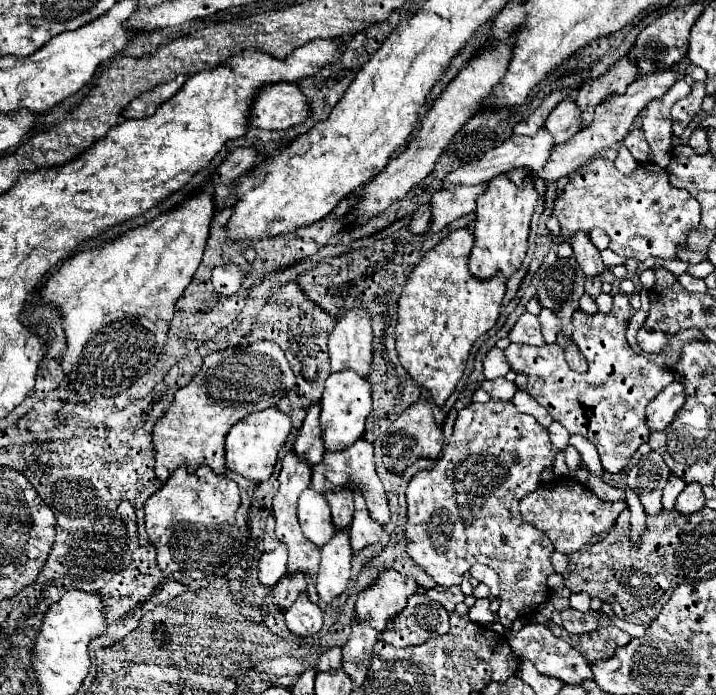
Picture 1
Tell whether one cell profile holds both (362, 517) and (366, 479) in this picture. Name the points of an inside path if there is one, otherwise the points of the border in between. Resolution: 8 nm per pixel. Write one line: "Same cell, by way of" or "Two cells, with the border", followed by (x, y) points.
Two cells, with the border (352, 489), (360, 488), (363, 491), (367, 508), (373, 520), (377, 520), (377, 522), (384, 525)

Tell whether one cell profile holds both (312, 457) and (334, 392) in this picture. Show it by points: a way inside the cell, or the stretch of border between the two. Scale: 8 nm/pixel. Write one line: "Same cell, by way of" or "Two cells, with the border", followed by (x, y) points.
Two cells, with the border (320, 402), (321, 430), (322, 437), (326, 446), (326, 451)

